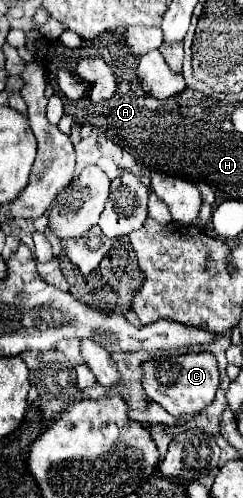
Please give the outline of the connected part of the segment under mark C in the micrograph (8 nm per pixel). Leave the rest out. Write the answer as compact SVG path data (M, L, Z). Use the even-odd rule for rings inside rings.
M187 353L177 357L155 357L141 363L143 369L143 389L149 401L159 403L175 419L183 415L195 415L203 411L219 389L217 361L211 353Z

